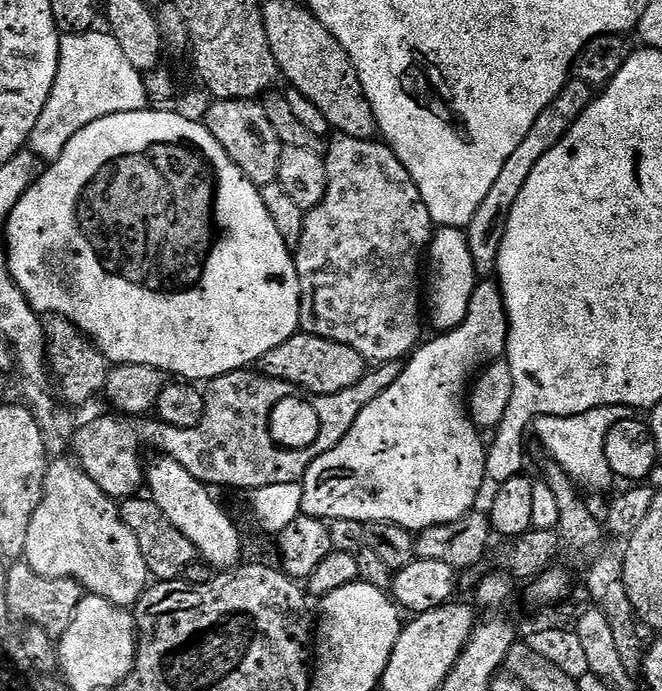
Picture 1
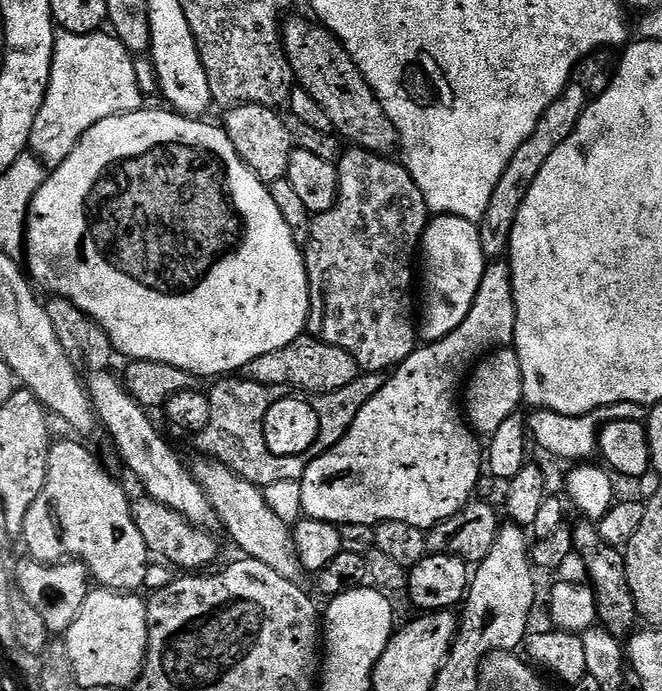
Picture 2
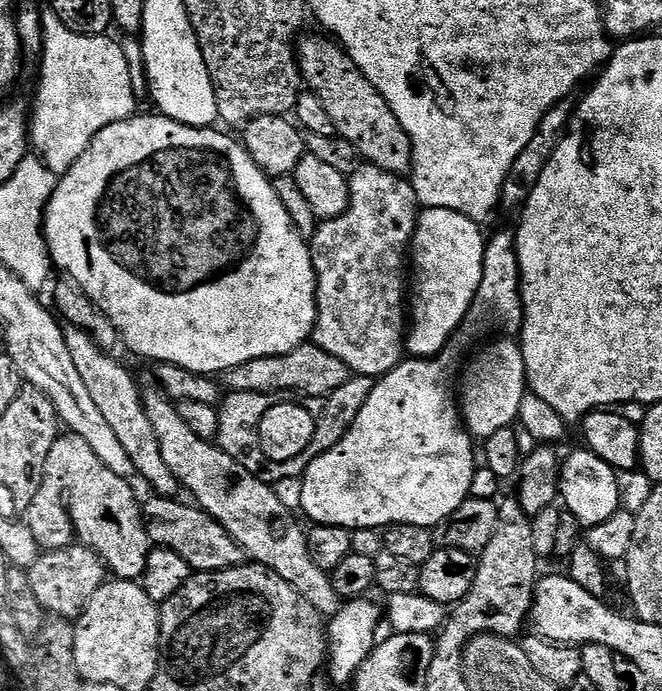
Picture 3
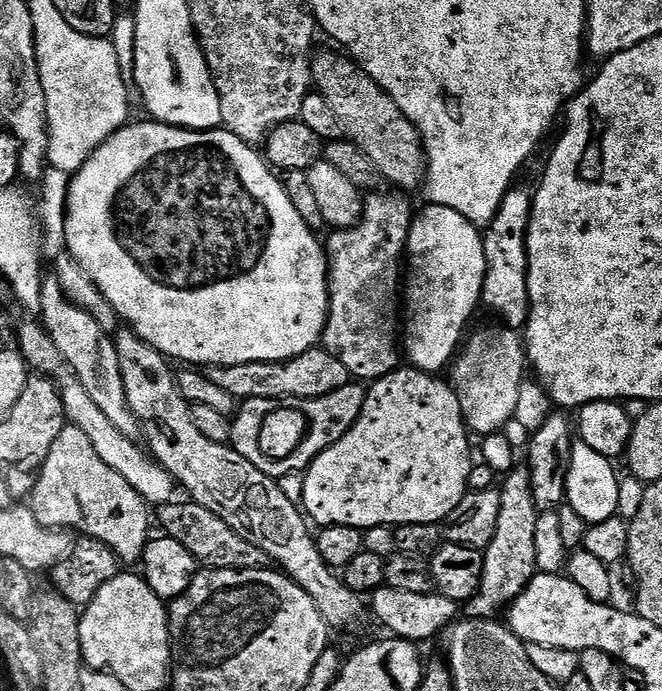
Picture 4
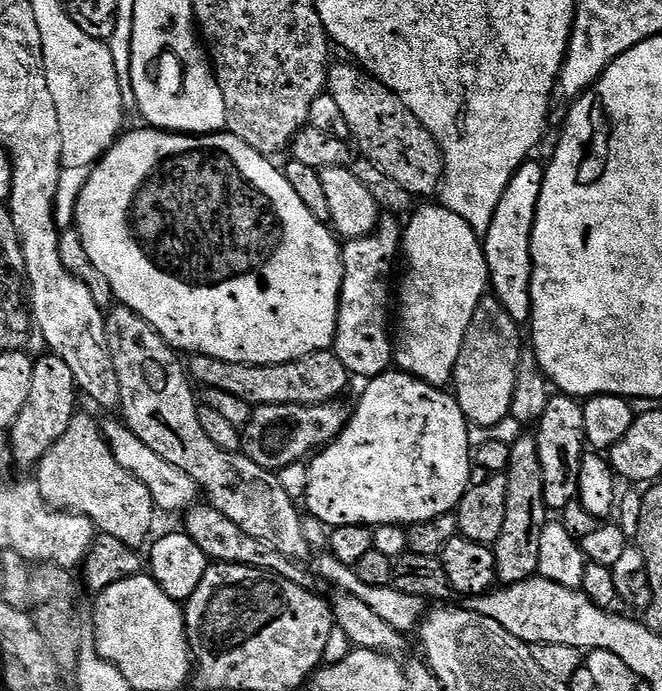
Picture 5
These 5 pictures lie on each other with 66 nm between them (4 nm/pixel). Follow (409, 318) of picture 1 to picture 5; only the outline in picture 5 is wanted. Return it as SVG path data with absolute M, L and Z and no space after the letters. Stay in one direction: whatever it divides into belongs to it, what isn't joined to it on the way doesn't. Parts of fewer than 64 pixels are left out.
M381 215L376 229L368 236L357 240L349 240L343 245L340 260L344 263L344 277L340 287L340 309L336 319L336 356L346 366L353 377L375 378L389 371L394 364L394 340L390 335L390 320L388 324L388 299L394 296L394 276L392 267L398 264L398 253L402 248L402 224L395 215Z

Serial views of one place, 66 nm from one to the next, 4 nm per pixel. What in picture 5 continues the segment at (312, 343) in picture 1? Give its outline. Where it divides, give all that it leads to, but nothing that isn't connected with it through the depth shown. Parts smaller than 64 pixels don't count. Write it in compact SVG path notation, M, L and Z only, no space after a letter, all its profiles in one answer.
M325 350L323 352L311 352L297 360L282 362L281 364L235 364L226 362L218 358L209 356L193 355L192 361L187 361L186 371L197 385L204 384L205 389L225 391L226 394L234 394L237 398L242 398L250 402L253 406L265 404L266 406L282 406L283 404L301 404L302 406L314 406L315 404L331 404L348 388L350 373L346 366L336 356L335 351Z

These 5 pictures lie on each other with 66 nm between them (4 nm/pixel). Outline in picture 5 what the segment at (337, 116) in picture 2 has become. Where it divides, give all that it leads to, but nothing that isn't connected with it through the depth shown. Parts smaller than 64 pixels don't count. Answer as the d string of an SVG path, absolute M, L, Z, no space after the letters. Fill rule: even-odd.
M333 63L329 67L326 90L332 95L334 102L342 106L351 139L356 139L357 146L364 151L361 152L363 159L374 162L387 176L405 186L411 185L413 189L422 187L424 180L416 176L412 167L420 168L432 159L437 159L440 156L440 145L429 138L422 122L418 122L416 115L381 80L369 76L355 63L347 63ZM404 140L416 141L413 144L404 144Z

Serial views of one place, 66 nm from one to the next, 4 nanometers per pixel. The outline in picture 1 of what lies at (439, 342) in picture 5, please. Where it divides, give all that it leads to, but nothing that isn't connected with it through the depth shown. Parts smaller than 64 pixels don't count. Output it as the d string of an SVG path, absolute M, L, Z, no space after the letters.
M440 228L428 245L426 271L422 276L422 304L426 309L427 323L429 320L437 333L458 327L470 310L470 298L477 283L467 235L459 228Z

